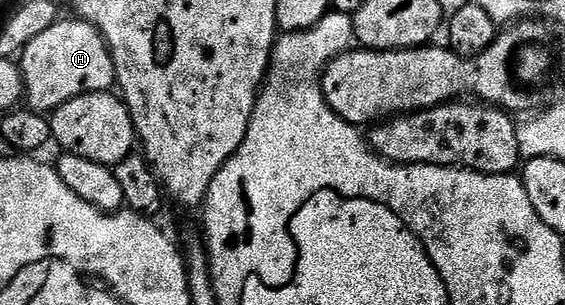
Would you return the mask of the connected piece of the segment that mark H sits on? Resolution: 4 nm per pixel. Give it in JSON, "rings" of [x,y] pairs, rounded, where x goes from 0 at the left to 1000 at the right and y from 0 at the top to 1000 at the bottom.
{"rings":[[[140,56],[108,59],[81,108],[67,108],[53,148],[46,148],[32,193],[32,216],[42,252],[46,338],[55,361],[90,370],[117,331],[140,311],[158,311],[168,298],[198,298],[207,282],[205,216],[198,197],[198,170],[184,138],[184,118],[163,75],[150,75]]]}

